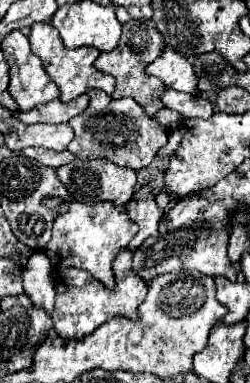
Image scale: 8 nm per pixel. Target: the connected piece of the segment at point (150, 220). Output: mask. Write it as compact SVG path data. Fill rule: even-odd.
M141 186L133 194L133 202L135 202L135 212L129 212L129 216L133 222L137 222L139 232L129 242L129 248L135 252L143 244L145 238L157 234L157 224L163 218L163 210L157 206L151 186Z

